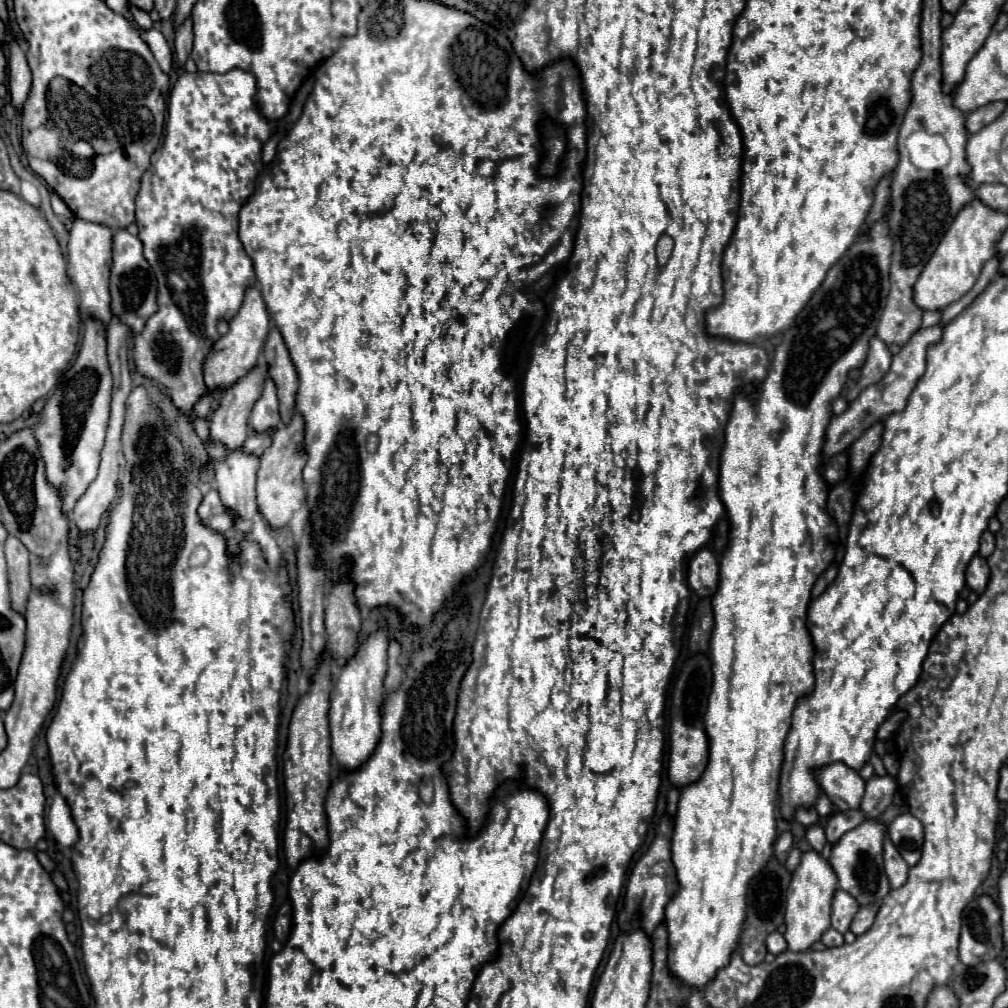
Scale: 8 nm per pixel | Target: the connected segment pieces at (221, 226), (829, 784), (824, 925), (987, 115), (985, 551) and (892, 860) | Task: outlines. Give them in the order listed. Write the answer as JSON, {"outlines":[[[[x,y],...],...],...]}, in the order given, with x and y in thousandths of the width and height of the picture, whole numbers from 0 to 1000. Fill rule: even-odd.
{"outlines":[[[[228,68],[226,72],[181,72],[169,92],[165,134],[157,158],[143,170],[135,193],[137,235],[143,241],[143,255],[157,277],[157,309],[135,334],[133,358],[141,372],[157,376],[167,384],[171,400],[183,410],[188,410],[190,402],[204,388],[200,358],[216,336],[214,318],[228,318],[238,307],[244,287],[254,281],[250,259],[236,237],[236,209],[252,189],[254,174],[260,168],[260,144],[276,126],[274,120],[266,120],[258,112],[254,92],[254,76],[240,68]],[[181,243],[187,243],[185,249],[190,251],[192,263],[171,261],[177,251],[183,251]],[[167,249],[173,251],[169,257],[165,257]]],[[[825,757],[812,763],[812,777],[831,805],[851,803],[857,789],[857,773],[837,757]]],[[[800,844],[794,858],[786,866],[786,874],[780,886],[780,908],[778,908],[778,932],[784,943],[802,943],[812,936],[817,924],[823,920],[823,898],[829,884],[829,868],[810,844]]],[[[988,100],[988,102],[982,102],[982,104],[976,104],[964,112],[958,114],[958,130],[964,134],[964,132],[970,132],[976,124],[984,122],[994,110],[996,110],[998,102],[996,100]]],[[[978,525],[978,527],[974,529],[974,537],[972,537],[972,547],[970,547],[970,551],[980,553],[984,547],[986,547],[986,529]]],[[[879,830],[877,832],[877,862],[879,862],[879,868],[883,872],[883,878],[889,882],[889,880],[895,880],[901,872],[901,858],[899,854],[895,852],[895,848],[889,844],[889,840],[883,836],[883,832]]]]}

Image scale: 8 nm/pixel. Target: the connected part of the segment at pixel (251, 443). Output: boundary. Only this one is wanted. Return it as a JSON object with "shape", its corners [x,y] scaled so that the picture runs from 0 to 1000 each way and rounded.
{"shape":[[[264,428],[264,430],[258,430],[258,432],[248,432],[246,436],[244,436],[244,439],[242,439],[242,447],[246,449],[246,451],[252,451],[252,453],[258,453],[260,451],[260,447],[268,441],[268,438],[270,438],[270,430],[272,428]]]}

